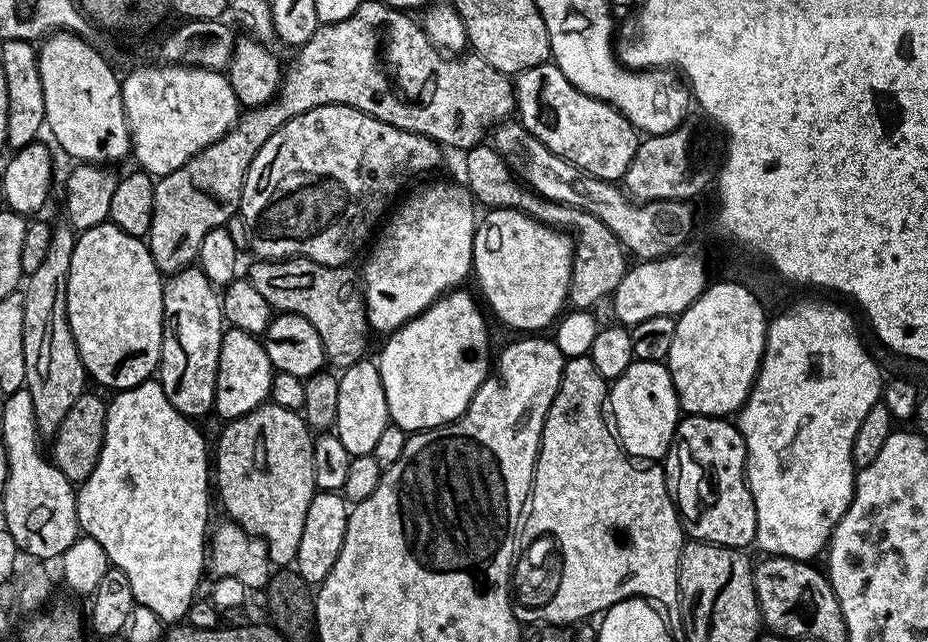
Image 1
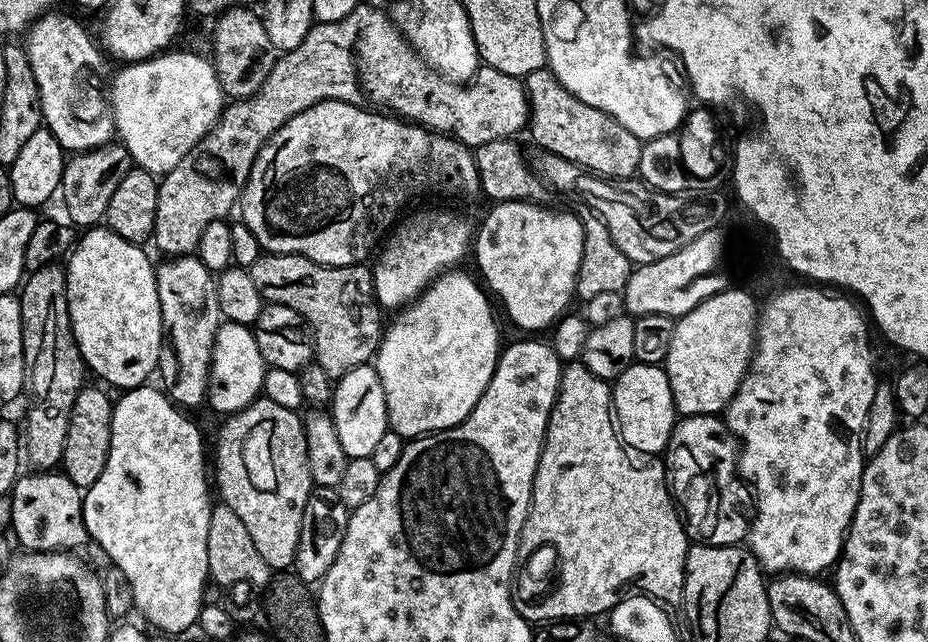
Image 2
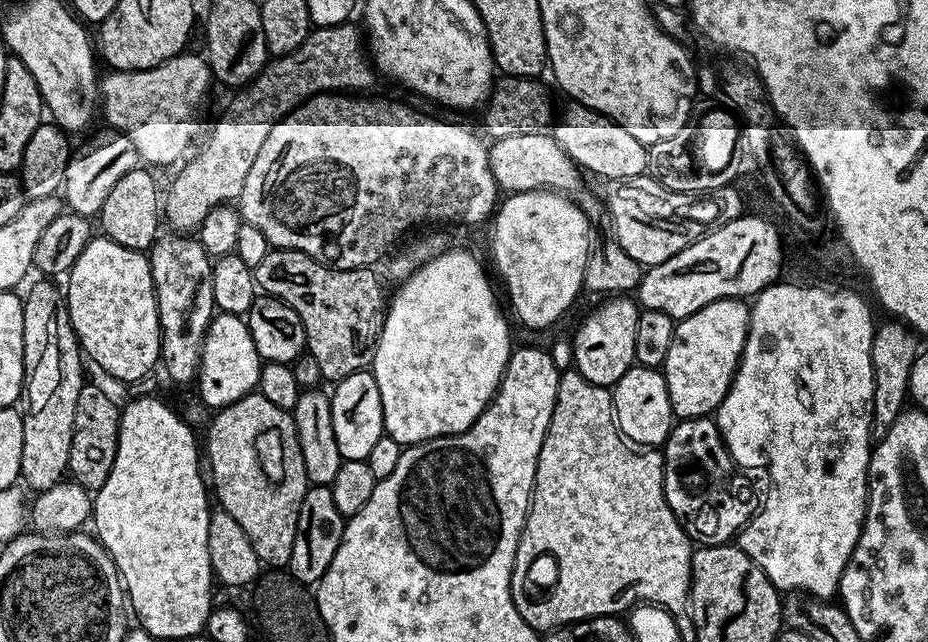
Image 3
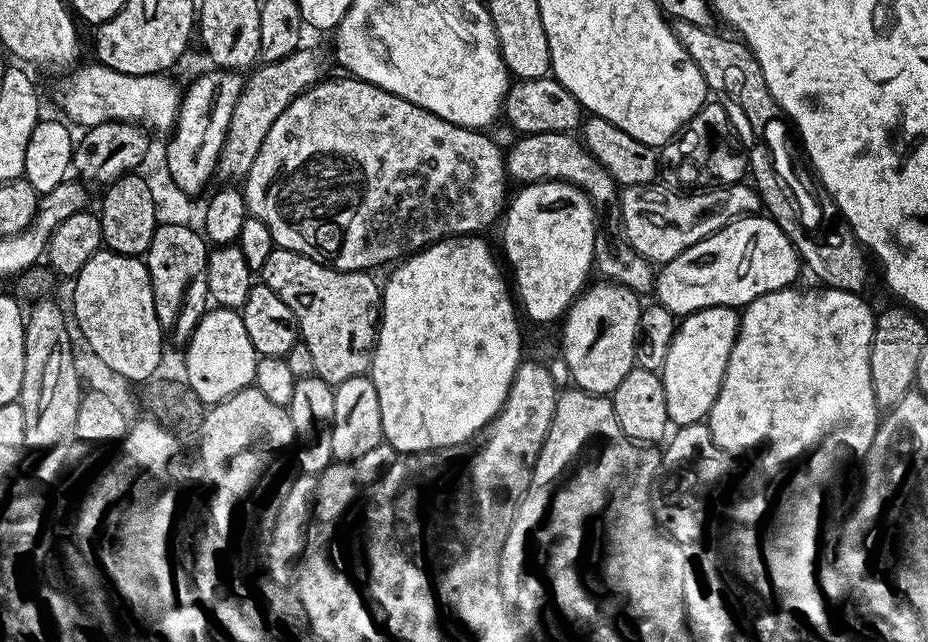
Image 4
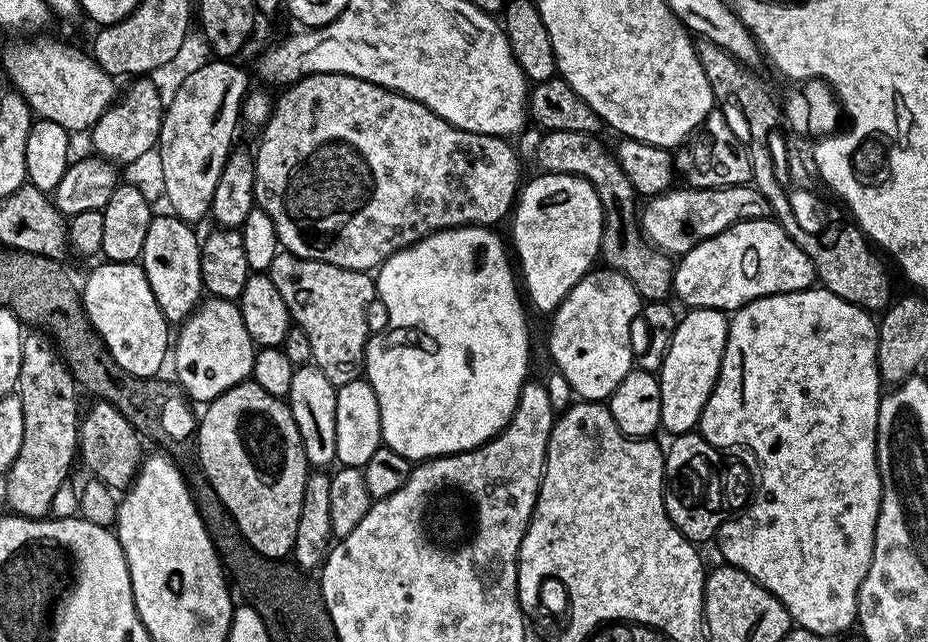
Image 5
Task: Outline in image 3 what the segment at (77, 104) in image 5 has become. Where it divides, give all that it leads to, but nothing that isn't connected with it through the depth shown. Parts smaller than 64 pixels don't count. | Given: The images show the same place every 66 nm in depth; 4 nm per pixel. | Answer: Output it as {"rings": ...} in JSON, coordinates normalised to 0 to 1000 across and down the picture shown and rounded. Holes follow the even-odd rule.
{"rings":[[[195,84],[175,97],[162,109],[148,112],[117,111],[116,120],[106,131],[110,145],[110,181],[117,187],[122,201],[128,202],[144,221],[152,251],[156,257],[185,255],[207,224],[211,212],[211,185],[216,181],[216,167],[220,162],[220,148],[224,143],[224,129],[230,129],[231,120],[225,107],[224,95],[219,86],[203,87]]]}

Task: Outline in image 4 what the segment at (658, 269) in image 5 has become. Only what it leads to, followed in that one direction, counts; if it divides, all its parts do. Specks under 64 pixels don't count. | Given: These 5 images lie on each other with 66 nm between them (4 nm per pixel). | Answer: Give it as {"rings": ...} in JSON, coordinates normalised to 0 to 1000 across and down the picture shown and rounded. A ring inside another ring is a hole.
{"rings":[[[614,206],[561,210],[557,218],[560,220],[552,232],[548,229],[545,237],[548,276],[553,282],[560,280],[559,283],[603,280],[607,287],[617,287],[620,293],[627,294],[634,304],[638,326],[642,329],[644,360],[640,400],[641,422],[647,422],[652,438],[675,445],[680,455],[702,456],[705,449],[704,413],[686,396],[677,375],[670,371],[670,305],[663,277],[648,259],[644,246],[640,246],[628,223]]]}

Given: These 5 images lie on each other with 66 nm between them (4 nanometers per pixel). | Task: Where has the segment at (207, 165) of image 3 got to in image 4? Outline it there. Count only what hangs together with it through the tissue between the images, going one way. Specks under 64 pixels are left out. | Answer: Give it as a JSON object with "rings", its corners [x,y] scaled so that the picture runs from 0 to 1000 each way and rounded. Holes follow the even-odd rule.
{"rings":[[[328,79],[314,81],[300,97],[281,98],[270,114],[273,118],[268,117],[264,123],[263,137],[251,165],[246,206],[237,237],[235,268],[246,279],[242,282],[254,283],[267,273],[269,259],[274,259],[274,246],[278,246],[278,234],[282,234],[282,221],[287,221],[287,209],[291,209],[291,196],[295,196],[300,185],[300,178],[304,178],[304,171],[308,171],[308,165],[313,165],[317,153],[321,153],[337,131],[345,129],[345,93],[338,83]]]}

